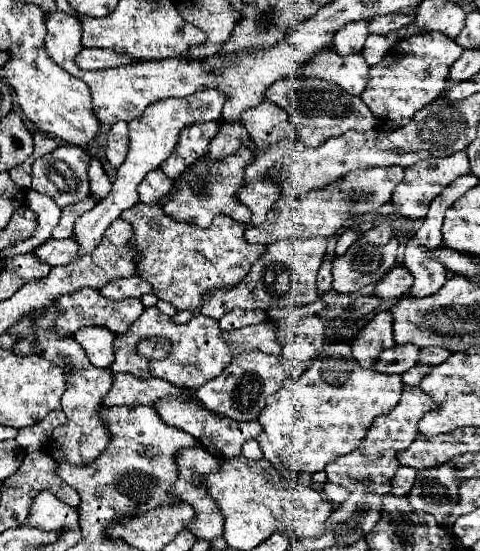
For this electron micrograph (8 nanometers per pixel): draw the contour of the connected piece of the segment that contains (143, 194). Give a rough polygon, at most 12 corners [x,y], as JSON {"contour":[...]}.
{"contour":[[152,170],[138,186],[140,202],[152,204],[172,188],[162,170]]}

